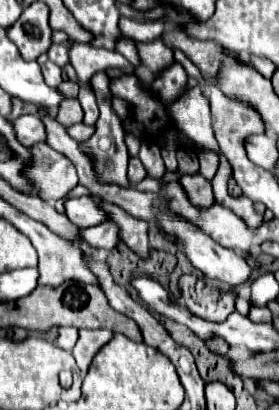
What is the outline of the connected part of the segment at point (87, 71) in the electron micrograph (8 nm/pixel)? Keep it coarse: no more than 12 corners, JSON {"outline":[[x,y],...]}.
{"outline":[[74,43],[70,65],[80,85],[110,67],[132,71],[114,51]]}

